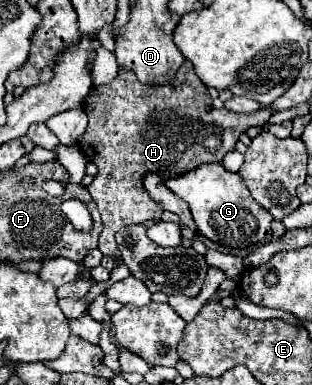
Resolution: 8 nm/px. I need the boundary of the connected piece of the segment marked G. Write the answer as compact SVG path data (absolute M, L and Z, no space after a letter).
M201 165L199 169L183 173L181 177L169 179L165 185L173 189L177 197L187 201L199 233L227 249L257 247L271 237L273 217L255 203L241 177L227 171L223 165Z

